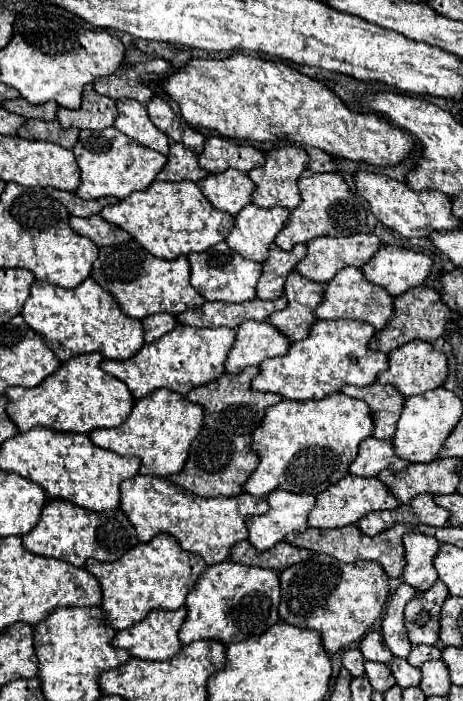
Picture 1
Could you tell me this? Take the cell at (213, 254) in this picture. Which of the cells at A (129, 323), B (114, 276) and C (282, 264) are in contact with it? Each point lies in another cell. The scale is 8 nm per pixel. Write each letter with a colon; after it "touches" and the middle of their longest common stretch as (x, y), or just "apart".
A: apart
B: touches (190, 280)
C: touches (258, 280)

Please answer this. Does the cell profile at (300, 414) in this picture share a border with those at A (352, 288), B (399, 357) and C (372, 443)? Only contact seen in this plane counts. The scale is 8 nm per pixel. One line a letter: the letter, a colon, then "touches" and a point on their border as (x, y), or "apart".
A: apart
B: apart
C: touches (357, 453)

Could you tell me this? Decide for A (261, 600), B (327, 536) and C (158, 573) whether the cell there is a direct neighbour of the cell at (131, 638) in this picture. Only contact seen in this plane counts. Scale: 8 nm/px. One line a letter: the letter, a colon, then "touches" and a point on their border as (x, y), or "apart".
A: touches (182, 625)
B: apart
C: touches (146, 616)

